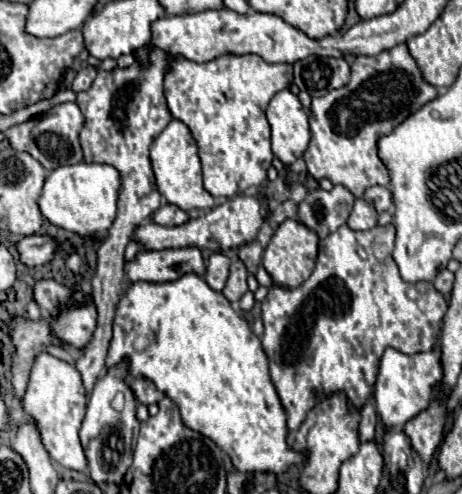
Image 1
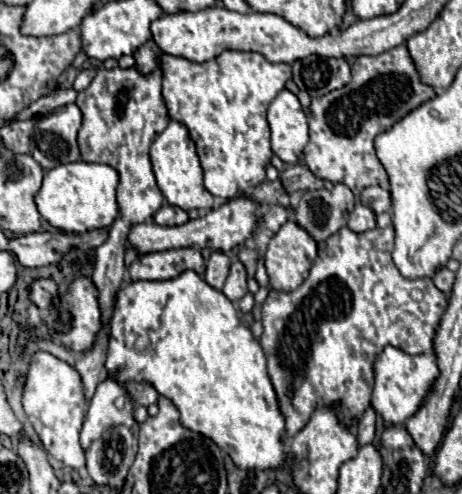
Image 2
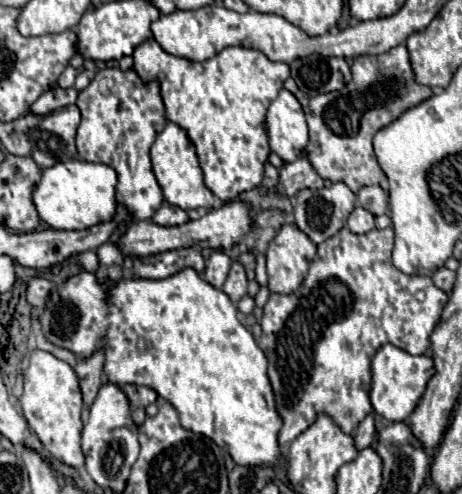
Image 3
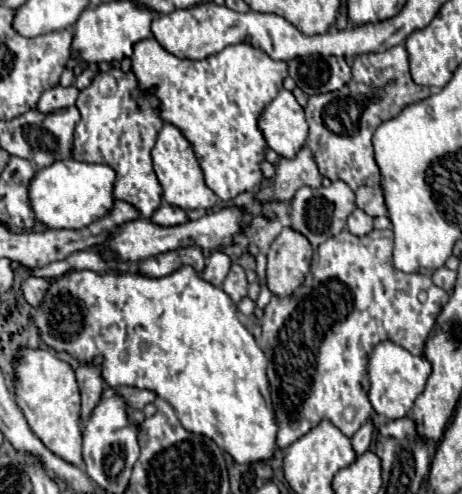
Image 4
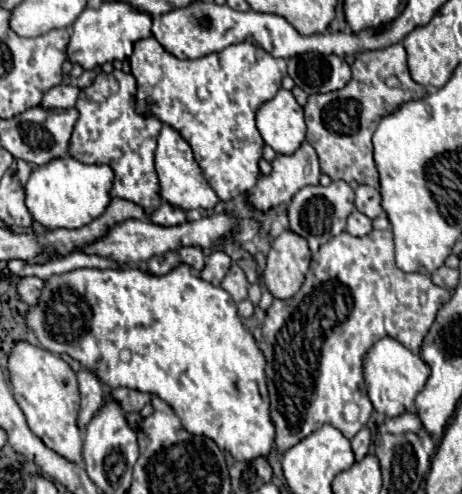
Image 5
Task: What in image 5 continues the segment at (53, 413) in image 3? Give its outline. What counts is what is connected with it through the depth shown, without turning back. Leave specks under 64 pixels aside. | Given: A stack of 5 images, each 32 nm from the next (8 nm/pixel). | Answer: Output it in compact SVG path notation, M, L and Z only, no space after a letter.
M18 342L12 348L10 360L10 378L12 392L22 408L30 430L56 454L66 460L80 464L82 462L82 432L76 424L80 410L80 392L76 372L54 352L40 346L30 346L28 342Z

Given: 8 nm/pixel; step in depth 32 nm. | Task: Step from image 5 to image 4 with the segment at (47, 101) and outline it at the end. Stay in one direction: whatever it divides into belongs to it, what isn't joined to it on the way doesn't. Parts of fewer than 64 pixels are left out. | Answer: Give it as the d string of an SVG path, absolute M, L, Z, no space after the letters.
M56 86L56 88L50 88L48 92L44 92L44 96L40 96L38 104L36 104L36 110L38 112L54 112L54 110L60 110L60 108L68 108L68 106L74 106L78 98L78 88L76 86Z

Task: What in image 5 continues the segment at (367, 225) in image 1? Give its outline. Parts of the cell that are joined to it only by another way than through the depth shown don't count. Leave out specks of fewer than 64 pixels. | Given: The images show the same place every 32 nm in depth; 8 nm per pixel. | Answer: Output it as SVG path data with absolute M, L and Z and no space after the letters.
M354 210L348 216L348 228L346 228L352 236L366 236L372 232L372 220L368 216L364 216L362 212Z

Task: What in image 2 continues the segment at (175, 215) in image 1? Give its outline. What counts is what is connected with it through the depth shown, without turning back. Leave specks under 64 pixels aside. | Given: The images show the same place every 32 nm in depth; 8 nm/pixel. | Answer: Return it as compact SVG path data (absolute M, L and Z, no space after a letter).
M164 204L156 214L154 214L154 222L160 226L178 226L188 222L188 214L182 208L176 208L172 204Z

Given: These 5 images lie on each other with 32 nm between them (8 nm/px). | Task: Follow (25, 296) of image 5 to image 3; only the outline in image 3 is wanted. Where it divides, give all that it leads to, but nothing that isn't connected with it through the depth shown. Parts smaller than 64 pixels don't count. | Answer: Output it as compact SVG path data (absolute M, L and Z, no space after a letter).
M32 278L26 286L26 298L28 302L38 308L38 310L44 310L44 304L48 302L48 292L52 292L54 288L54 282L52 280L46 280L46 278Z

